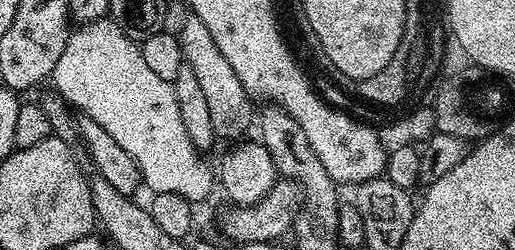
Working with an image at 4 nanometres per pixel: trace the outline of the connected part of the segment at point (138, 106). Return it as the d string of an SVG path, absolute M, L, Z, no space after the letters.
M103 19L101 21L88 21L79 24L77 28L73 30L68 39L68 43L64 47L64 52L60 54L60 59L56 63L54 72L52 74L52 82L56 88L57 96L61 97L67 105L73 107L79 114L96 119L96 123L100 123L100 127L104 127L104 131L108 131L108 135L112 135L112 139L116 139L116 143L120 143L120 147L124 147L124 151L128 151L128 155L132 155L134 160L134 168L137 176L144 184L150 188L151 194L156 193L171 193L172 195L180 195L186 197L192 203L198 203L198 200L205 195L210 189L210 171L212 175L212 169L206 166L206 161L201 152L195 149L192 139L188 139L188 131L184 131L184 119L180 119L180 107L176 103L176 91L173 84L164 79L160 79L153 71L148 71L148 66L144 64L144 55L140 48L139 42L134 41L128 35L124 35L124 31L120 26L114 22L113 19Z

